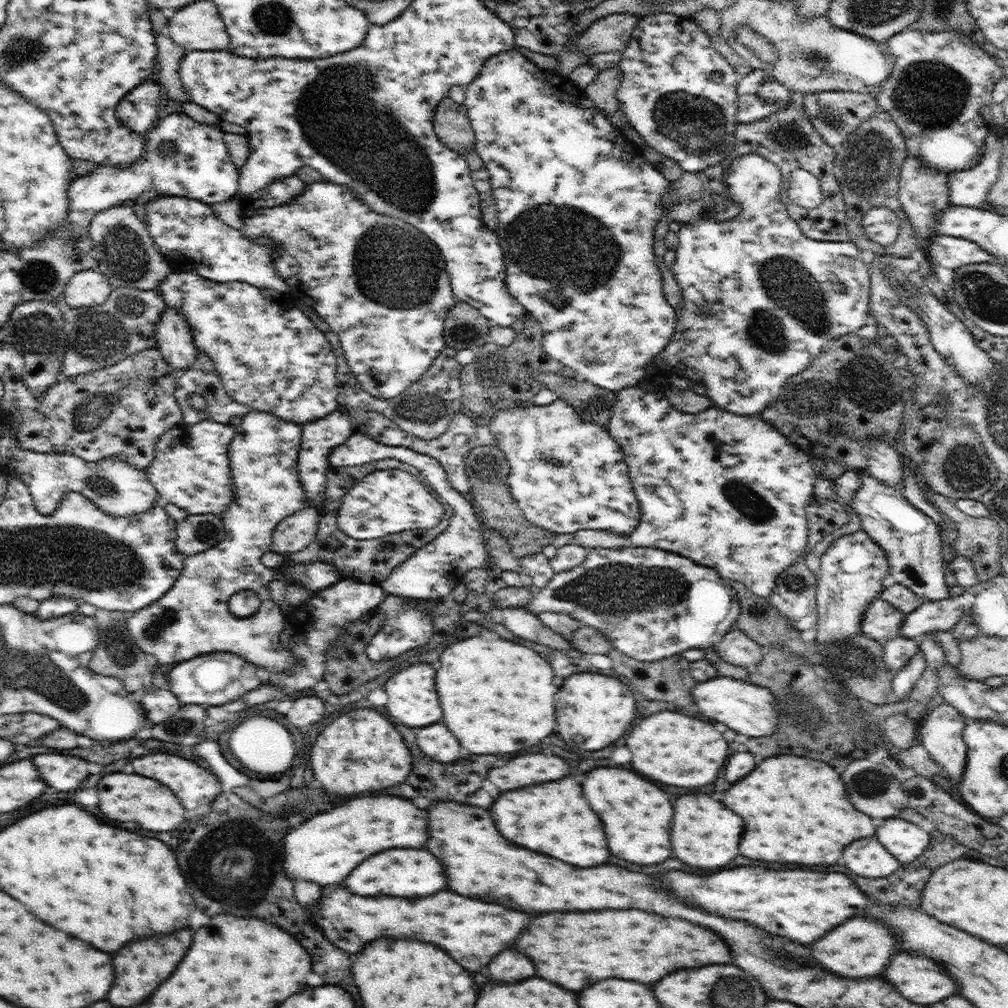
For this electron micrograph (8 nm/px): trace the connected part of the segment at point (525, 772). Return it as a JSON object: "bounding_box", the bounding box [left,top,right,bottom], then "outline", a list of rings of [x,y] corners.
{"bounding_box":[486,754,570,790],"outline":[[[526,754],[510,760],[502,768],[492,768],[486,778],[500,790],[514,790],[530,784],[560,780],[570,774],[568,764],[560,756]]]}

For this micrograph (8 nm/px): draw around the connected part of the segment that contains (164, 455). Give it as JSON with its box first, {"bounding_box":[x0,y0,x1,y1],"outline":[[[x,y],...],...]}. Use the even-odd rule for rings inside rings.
{"bounding_box":[145,419,235,516],"outline":[[[210,419],[188,426],[182,423],[178,428],[164,432],[154,447],[155,457],[152,464],[145,468],[148,480],[161,498],[164,498],[167,503],[176,504],[184,511],[188,511],[190,515],[222,516],[235,499],[229,461],[229,448],[234,435],[235,427]]]}

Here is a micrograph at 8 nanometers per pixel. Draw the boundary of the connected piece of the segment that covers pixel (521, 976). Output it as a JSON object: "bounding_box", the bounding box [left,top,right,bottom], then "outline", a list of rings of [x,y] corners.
{"bounding_box":[490,950,536,982],"outline":[[[506,950],[498,954],[490,962],[490,978],[494,982],[518,982],[532,978],[536,974],[536,968],[528,956],[516,950]]]}

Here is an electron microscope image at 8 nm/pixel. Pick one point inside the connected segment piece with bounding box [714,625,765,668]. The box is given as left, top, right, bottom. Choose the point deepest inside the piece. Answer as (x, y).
(736, 647)

